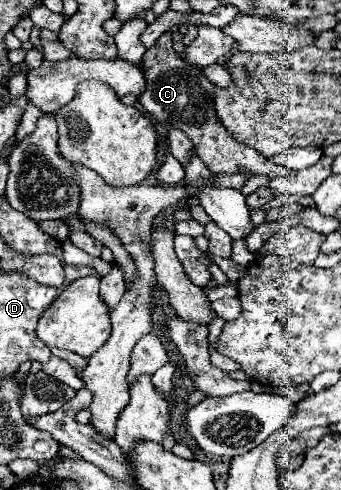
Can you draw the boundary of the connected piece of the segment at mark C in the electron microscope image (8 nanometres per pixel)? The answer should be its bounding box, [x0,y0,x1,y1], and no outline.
[139,32,289,180]

